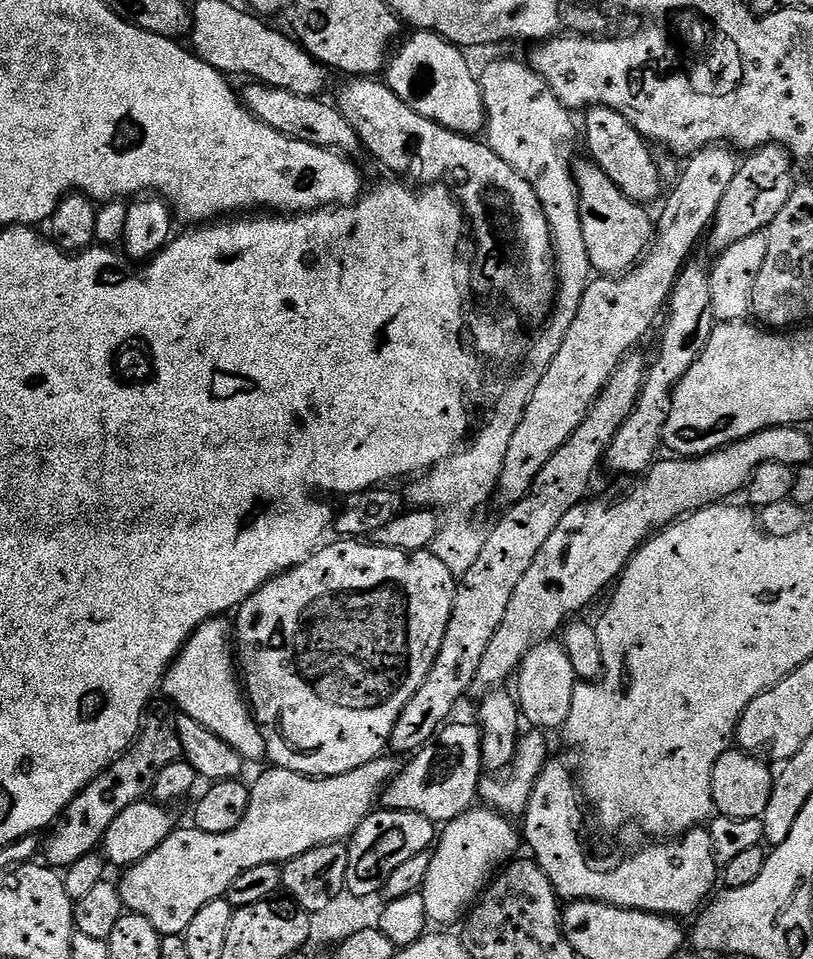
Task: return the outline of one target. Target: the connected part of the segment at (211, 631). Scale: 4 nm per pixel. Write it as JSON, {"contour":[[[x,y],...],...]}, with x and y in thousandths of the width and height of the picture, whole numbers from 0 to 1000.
{"contour":[[[279,645],[255,647],[234,664],[216,687],[207,696],[199,714],[200,725],[207,725],[221,737],[225,746],[248,753],[253,761],[268,765],[273,774],[283,774],[288,782],[303,795],[325,792],[330,787],[327,770],[322,770],[314,746],[303,729],[296,706],[293,704],[293,688],[288,683],[288,655]]]}

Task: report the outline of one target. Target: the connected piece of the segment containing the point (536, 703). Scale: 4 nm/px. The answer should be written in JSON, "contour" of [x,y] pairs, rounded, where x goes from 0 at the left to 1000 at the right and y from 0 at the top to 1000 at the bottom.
{"contour":[[[675,665],[657,672],[645,683],[645,688],[632,706],[632,725],[640,736],[641,748],[649,751],[656,760],[692,760],[696,749],[701,747],[701,732],[706,728],[706,719],[711,708],[707,703],[701,683],[688,666]]]}

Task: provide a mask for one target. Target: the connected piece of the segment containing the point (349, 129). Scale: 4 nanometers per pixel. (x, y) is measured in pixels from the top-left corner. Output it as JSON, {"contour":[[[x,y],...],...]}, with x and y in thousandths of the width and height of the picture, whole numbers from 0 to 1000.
{"contour":[[[319,86],[301,88],[305,89],[301,90],[300,96],[298,92],[300,112],[319,125],[327,127],[327,131],[342,136],[342,140],[352,140],[358,146],[381,148],[381,152],[406,154],[419,161],[444,157],[445,151],[435,131],[431,131],[431,127],[421,123],[418,114],[412,107],[403,105],[402,108],[402,103],[391,100],[357,98],[346,92],[335,92]]]}

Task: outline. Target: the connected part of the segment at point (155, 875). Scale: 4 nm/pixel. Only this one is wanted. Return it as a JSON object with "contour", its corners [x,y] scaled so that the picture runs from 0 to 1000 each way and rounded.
{"contour":[[[469,790],[460,795],[450,795],[450,799],[445,799],[440,803],[431,803],[419,809],[373,809],[365,805],[358,805],[351,801],[338,799],[331,800],[331,805],[325,805],[315,814],[308,818],[308,840],[303,845],[303,853],[298,853],[298,857],[293,857],[293,861],[288,861],[288,865],[278,865],[278,870],[253,870],[247,863],[232,861],[218,862],[204,874],[204,878],[199,878],[199,882],[194,882],[194,886],[189,886],[185,891],[180,891],[180,895],[175,895],[175,899],[162,902],[151,910],[153,913],[145,918],[145,925],[150,932],[150,941],[154,948],[159,952],[180,957],[197,972],[198,976],[220,976],[229,970],[229,966],[234,966],[234,960],[239,958],[239,953],[244,953],[244,949],[248,949],[248,945],[253,945],[253,941],[263,941],[279,935],[283,924],[288,920],[288,916],[293,916],[293,911],[298,911],[303,907],[309,907],[312,903],[325,903],[327,901],[343,901],[346,903],[354,900],[355,897],[367,895],[367,891],[376,891],[376,886],[386,886],[386,882],[396,882],[410,878],[423,878],[432,873],[438,867],[438,862],[444,859],[451,851],[458,850],[464,842],[465,835],[469,833],[470,827],[481,813],[487,810],[490,797],[478,790]]]}

